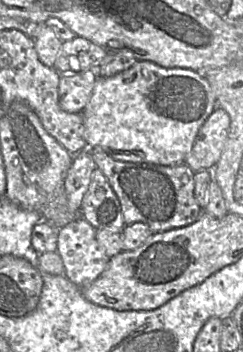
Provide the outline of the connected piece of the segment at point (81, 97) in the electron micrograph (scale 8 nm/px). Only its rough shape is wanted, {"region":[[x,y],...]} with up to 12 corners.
{"region":[[61,75],[59,105],[81,113],[99,75]]}

